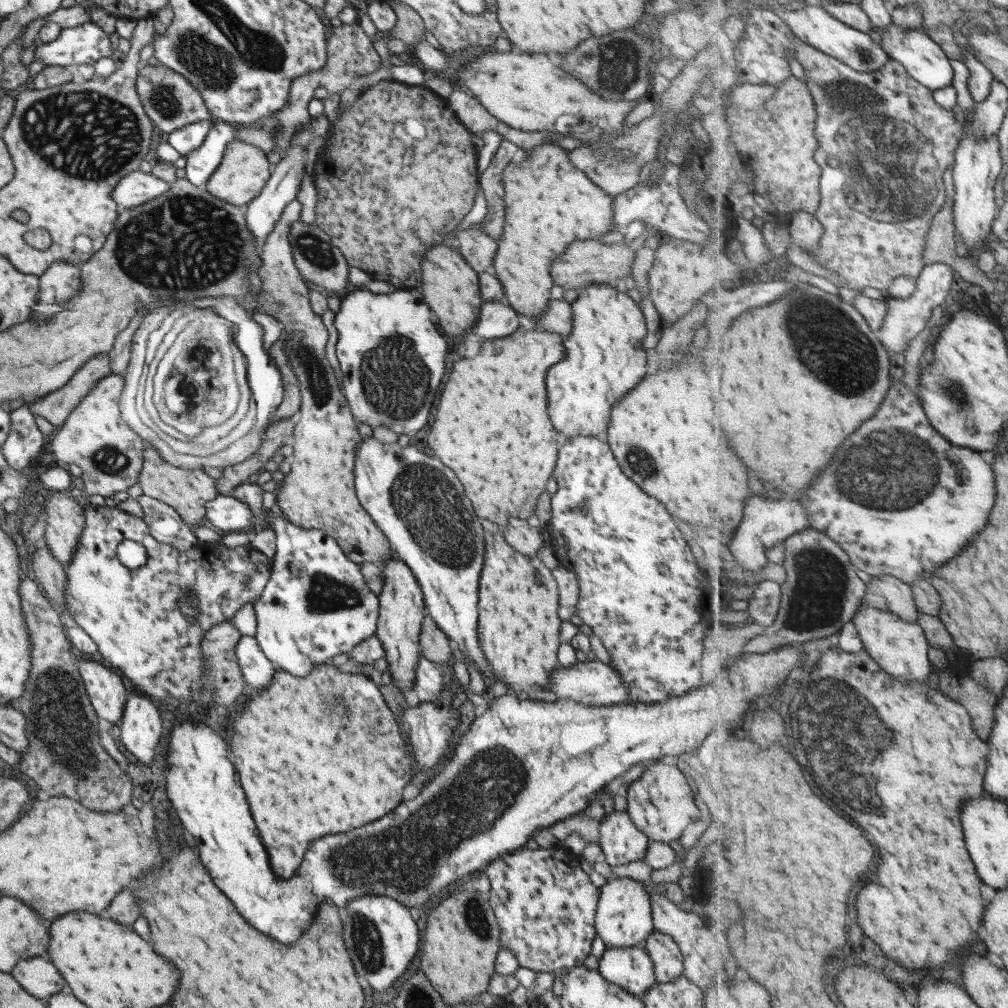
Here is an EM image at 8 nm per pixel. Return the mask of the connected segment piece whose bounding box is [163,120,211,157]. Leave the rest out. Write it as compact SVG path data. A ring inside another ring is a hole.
M197 120L193 124L187 124L165 134L163 140L173 147L181 157L185 157L200 146L210 127L210 121Z

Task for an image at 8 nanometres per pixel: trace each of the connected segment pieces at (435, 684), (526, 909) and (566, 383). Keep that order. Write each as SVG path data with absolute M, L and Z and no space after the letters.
M419 656L419 662L415 666L415 680L413 688L420 702L435 702L443 694L443 675L441 668L429 662L425 657Z
M523 846L487 862L482 872L489 881L487 902L499 927L501 948L515 953L520 967L535 973L553 973L561 968L582 966L596 936L593 921L600 888L595 887L581 870L577 855L565 849L538 847L531 850Z
M589 284L579 291L578 298L571 303L573 324L567 338L562 338L565 358L549 366L545 372L547 394L547 414L557 432L563 432L567 438L575 436L599 436L609 426L609 410L621 400L635 384L648 374L647 353L642 344L648 331L639 306L631 298L616 291L609 284Z

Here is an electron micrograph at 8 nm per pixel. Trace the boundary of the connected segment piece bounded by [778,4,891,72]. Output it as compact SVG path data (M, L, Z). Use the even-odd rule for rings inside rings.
M806 4L801 9L785 11L778 9L780 18L792 29L802 42L813 46L816 50L856 68L859 72L873 72L885 67L891 57L882 48L877 37L860 32L851 25L844 24L833 17L827 9L816 4Z

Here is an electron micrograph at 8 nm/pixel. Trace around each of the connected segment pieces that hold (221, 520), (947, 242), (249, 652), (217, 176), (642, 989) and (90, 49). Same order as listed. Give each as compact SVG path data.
M217 496L205 504L205 519L223 532L241 532L250 528L252 513L247 504L231 496Z
M951 202L941 208L941 212L937 213L931 235L927 238L927 247L925 247L925 255L923 255L923 264L933 264L935 262L949 263L951 257L954 256L954 250L957 248L955 244L955 208L951 206Z
M241 636L235 642L235 661L241 669L241 675L248 686L248 690L265 690L271 684L276 667L261 652L257 641L251 636Z
M231 139L231 142L225 148L222 162L213 170L213 174L203 184L203 188L215 198L242 208L259 194L259 191L267 182L271 171L269 163L266 154L259 148L239 139Z
M641 946L606 948L598 958L598 974L628 994L641 997L656 984L653 961Z
M87 22L60 30L58 38L36 48L35 56L42 59L44 67L83 65L95 63L99 58L111 57L109 34L96 24Z

